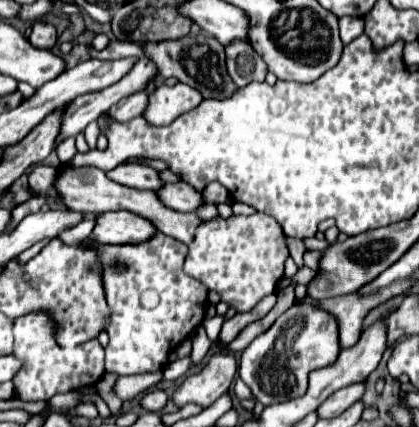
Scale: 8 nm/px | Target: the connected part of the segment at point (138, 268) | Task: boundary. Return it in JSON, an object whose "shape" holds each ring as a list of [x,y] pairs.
{"shape":[[[156,232],[150,240],[138,244],[100,244],[94,240],[84,240],[78,242],[78,246],[84,250],[94,250],[102,266],[102,286],[110,312],[106,316],[106,332],[110,336],[110,342],[106,346],[106,372],[114,372],[120,376],[162,372],[168,366],[168,356],[172,354],[172,350],[176,350],[176,346],[186,340],[204,320],[208,306],[206,288],[202,288],[198,280],[190,280],[182,272],[186,244],[168,234]]]}

